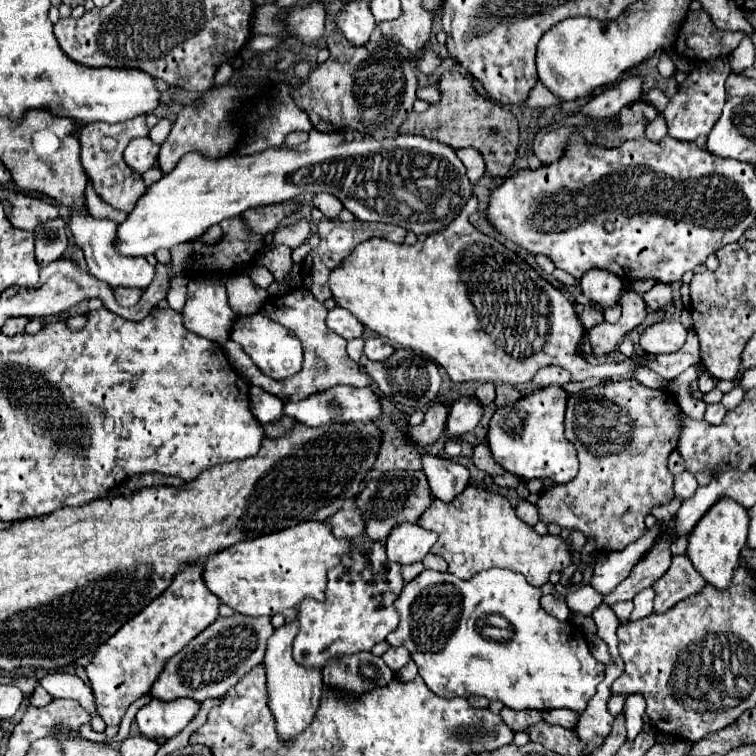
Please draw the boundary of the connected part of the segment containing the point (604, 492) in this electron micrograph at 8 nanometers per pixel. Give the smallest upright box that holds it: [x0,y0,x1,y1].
[538,378,680,552]

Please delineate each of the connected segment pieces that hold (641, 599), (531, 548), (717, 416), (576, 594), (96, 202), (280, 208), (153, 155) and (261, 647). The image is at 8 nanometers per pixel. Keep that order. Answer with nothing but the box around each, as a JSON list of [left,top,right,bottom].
[[628,588,654,622],[418,486,572,588],[704,404,726,424],[564,584,604,616],[85,181,128,224],[242,202,296,234],[124,138,160,174],[150,614,274,702]]

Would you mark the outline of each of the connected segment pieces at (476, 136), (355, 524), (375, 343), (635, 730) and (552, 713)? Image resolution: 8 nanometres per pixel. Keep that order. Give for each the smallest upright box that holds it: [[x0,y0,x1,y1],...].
[[400,70,518,176],[328,508,364,540],[364,336,394,360],[624,694,646,740],[544,708,580,730]]

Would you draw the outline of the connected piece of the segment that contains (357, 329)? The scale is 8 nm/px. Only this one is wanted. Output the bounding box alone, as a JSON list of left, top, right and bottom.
[326,306,364,340]

